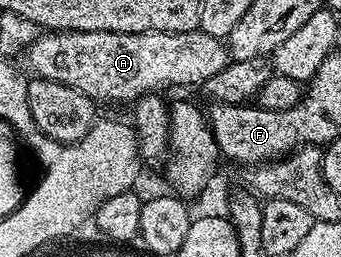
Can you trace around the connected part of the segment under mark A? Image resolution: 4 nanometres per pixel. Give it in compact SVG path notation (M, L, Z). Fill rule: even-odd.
M200 28L185 33L111 33L110 31L44 31L36 40L23 50L23 68L32 77L50 79L54 83L62 83L66 87L74 87L82 91L92 101L129 101L135 103L141 97L157 92L159 85L196 85L203 87L206 79L218 75L228 66L230 54L227 44L221 38L203 33Z

